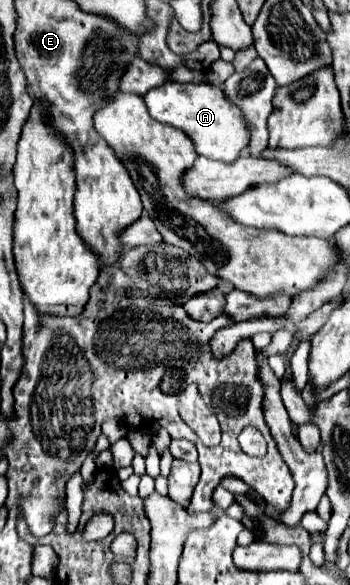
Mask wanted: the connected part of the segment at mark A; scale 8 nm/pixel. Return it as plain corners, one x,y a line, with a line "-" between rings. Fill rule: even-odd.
166,82
146,92
144,102
154,120
180,128
194,142
200,156
212,160
236,160
250,142
242,112
234,104
228,104
224,92
212,84

